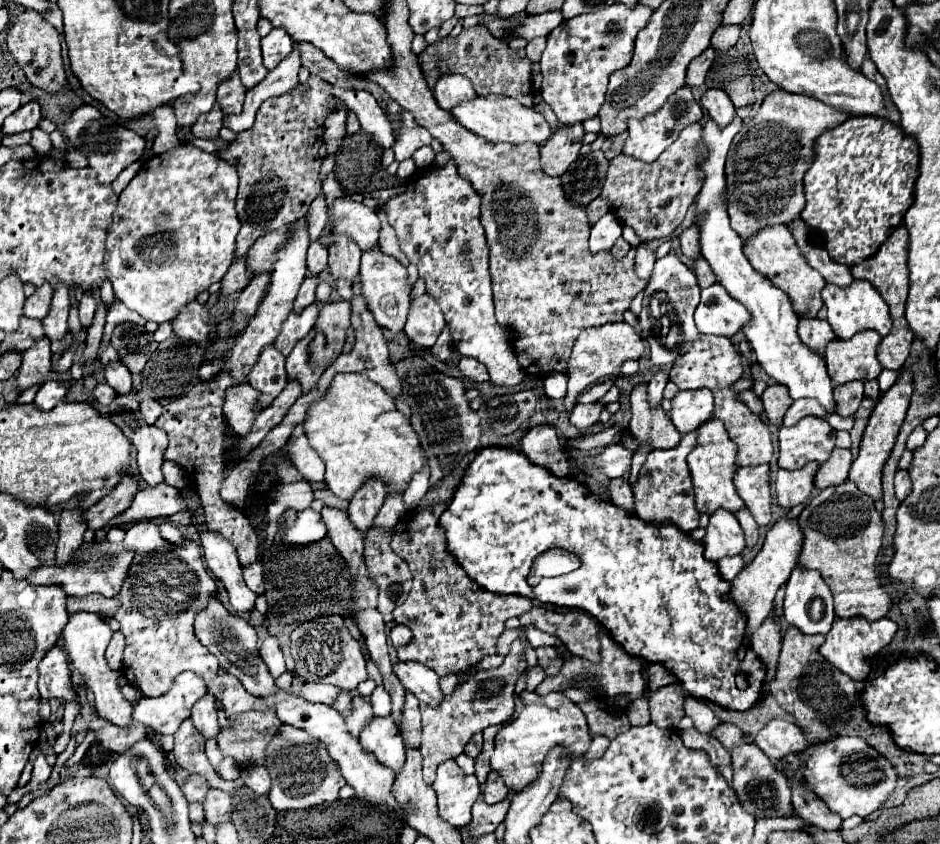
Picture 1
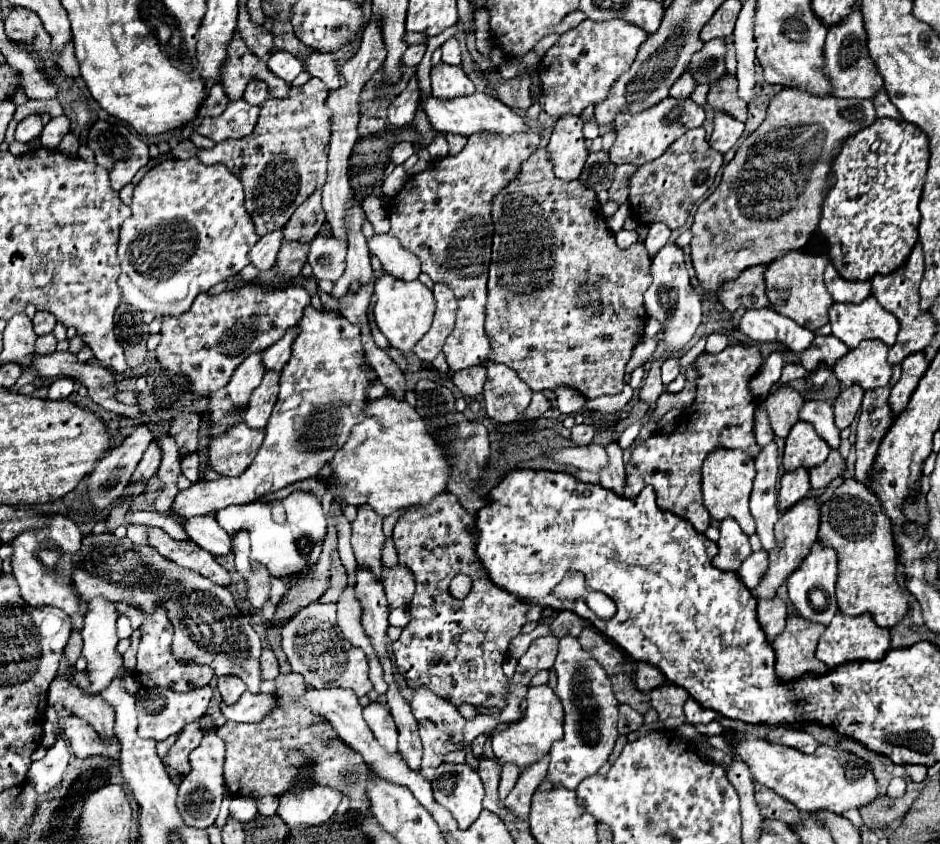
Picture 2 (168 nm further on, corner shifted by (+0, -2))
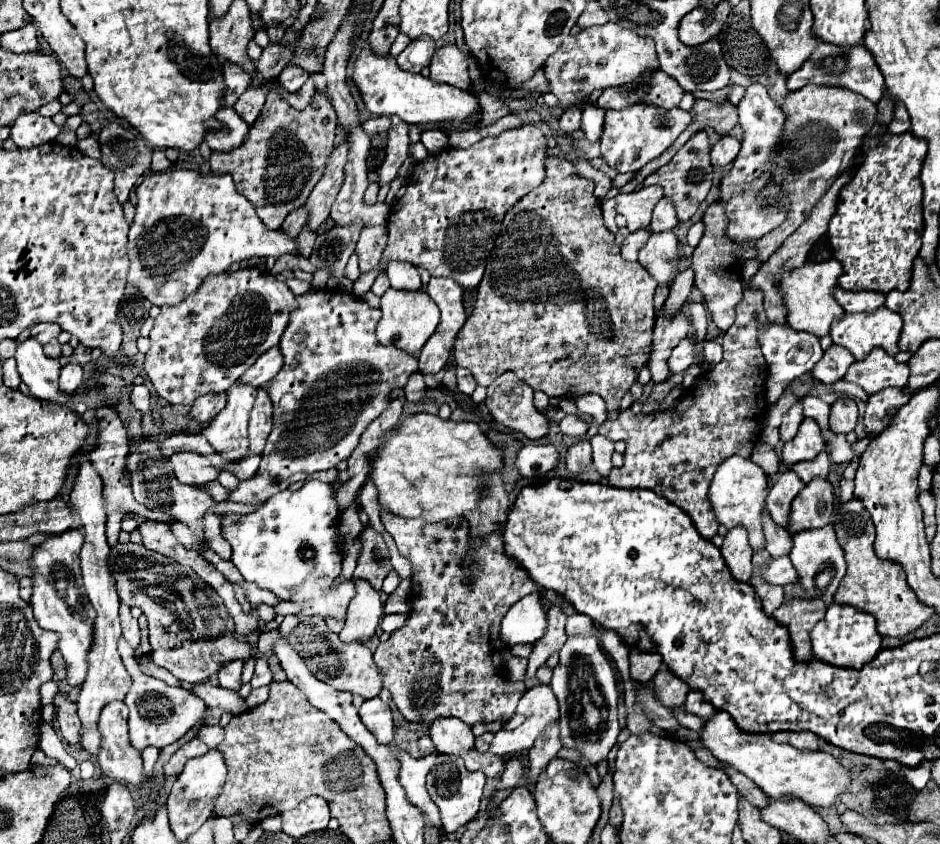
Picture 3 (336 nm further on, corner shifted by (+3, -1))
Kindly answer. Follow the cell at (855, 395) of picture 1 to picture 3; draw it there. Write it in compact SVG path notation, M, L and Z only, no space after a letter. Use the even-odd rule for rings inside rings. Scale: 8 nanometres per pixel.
M843 399L837 401L831 407L831 417L829 417L829 427L833 433L851 433L857 425L859 419L859 411L857 411L857 403L853 399Z

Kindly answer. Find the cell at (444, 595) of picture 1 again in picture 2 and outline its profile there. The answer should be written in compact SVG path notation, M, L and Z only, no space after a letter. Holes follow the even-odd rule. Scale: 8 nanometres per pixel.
M450 492L438 494L428 506L402 514L394 526L394 544L398 562L410 568L416 580L416 594L410 602L410 622L392 644L400 674L410 680L412 686L426 684L456 706L460 702L484 708L504 706L508 678L502 672L502 662L508 644L520 634L526 622L540 618L542 608L516 602L512 594L496 590L496 586L484 578L484 570L480 570L480 562L476 562L476 554L472 554L472 514L468 514ZM456 574L472 578L472 590L462 600L456 600L448 590Z

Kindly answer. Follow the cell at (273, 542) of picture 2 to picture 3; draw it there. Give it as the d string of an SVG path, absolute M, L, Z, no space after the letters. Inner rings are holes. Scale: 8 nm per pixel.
M307 481L299 491L285 489L273 495L255 513L229 513L223 519L223 537L233 547L231 561L245 581L269 589L279 601L303 603L301 613L297 613L299 621L313 615L345 621L347 605L355 597L355 583L345 579L335 585L343 561L343 555L335 549L339 539L337 519L339 505L335 501L335 487L321 481Z

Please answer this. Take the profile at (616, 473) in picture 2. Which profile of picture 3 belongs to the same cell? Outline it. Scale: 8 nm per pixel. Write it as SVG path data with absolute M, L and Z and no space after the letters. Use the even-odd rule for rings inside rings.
M595 435L595 437L591 439L591 445L593 445L593 465L595 465L595 469L597 469L603 477L607 477L609 471L611 471L611 467L613 467L613 463L611 463L613 443L611 443L609 439L601 437L601 435Z

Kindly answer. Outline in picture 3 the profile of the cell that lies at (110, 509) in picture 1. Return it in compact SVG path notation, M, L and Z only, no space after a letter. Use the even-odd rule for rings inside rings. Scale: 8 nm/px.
M178 433L160 442L160 451L165 458L169 458L178 452L196 452L207 455L211 451L214 452L214 449L203 435Z

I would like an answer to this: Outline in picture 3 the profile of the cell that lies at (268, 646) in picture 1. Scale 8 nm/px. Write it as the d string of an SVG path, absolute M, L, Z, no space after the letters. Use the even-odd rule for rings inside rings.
M259 657L255 661L255 675L251 679L251 687L257 689L257 687L269 685L269 683L271 683L271 671L269 671L269 665L267 665L267 657Z

